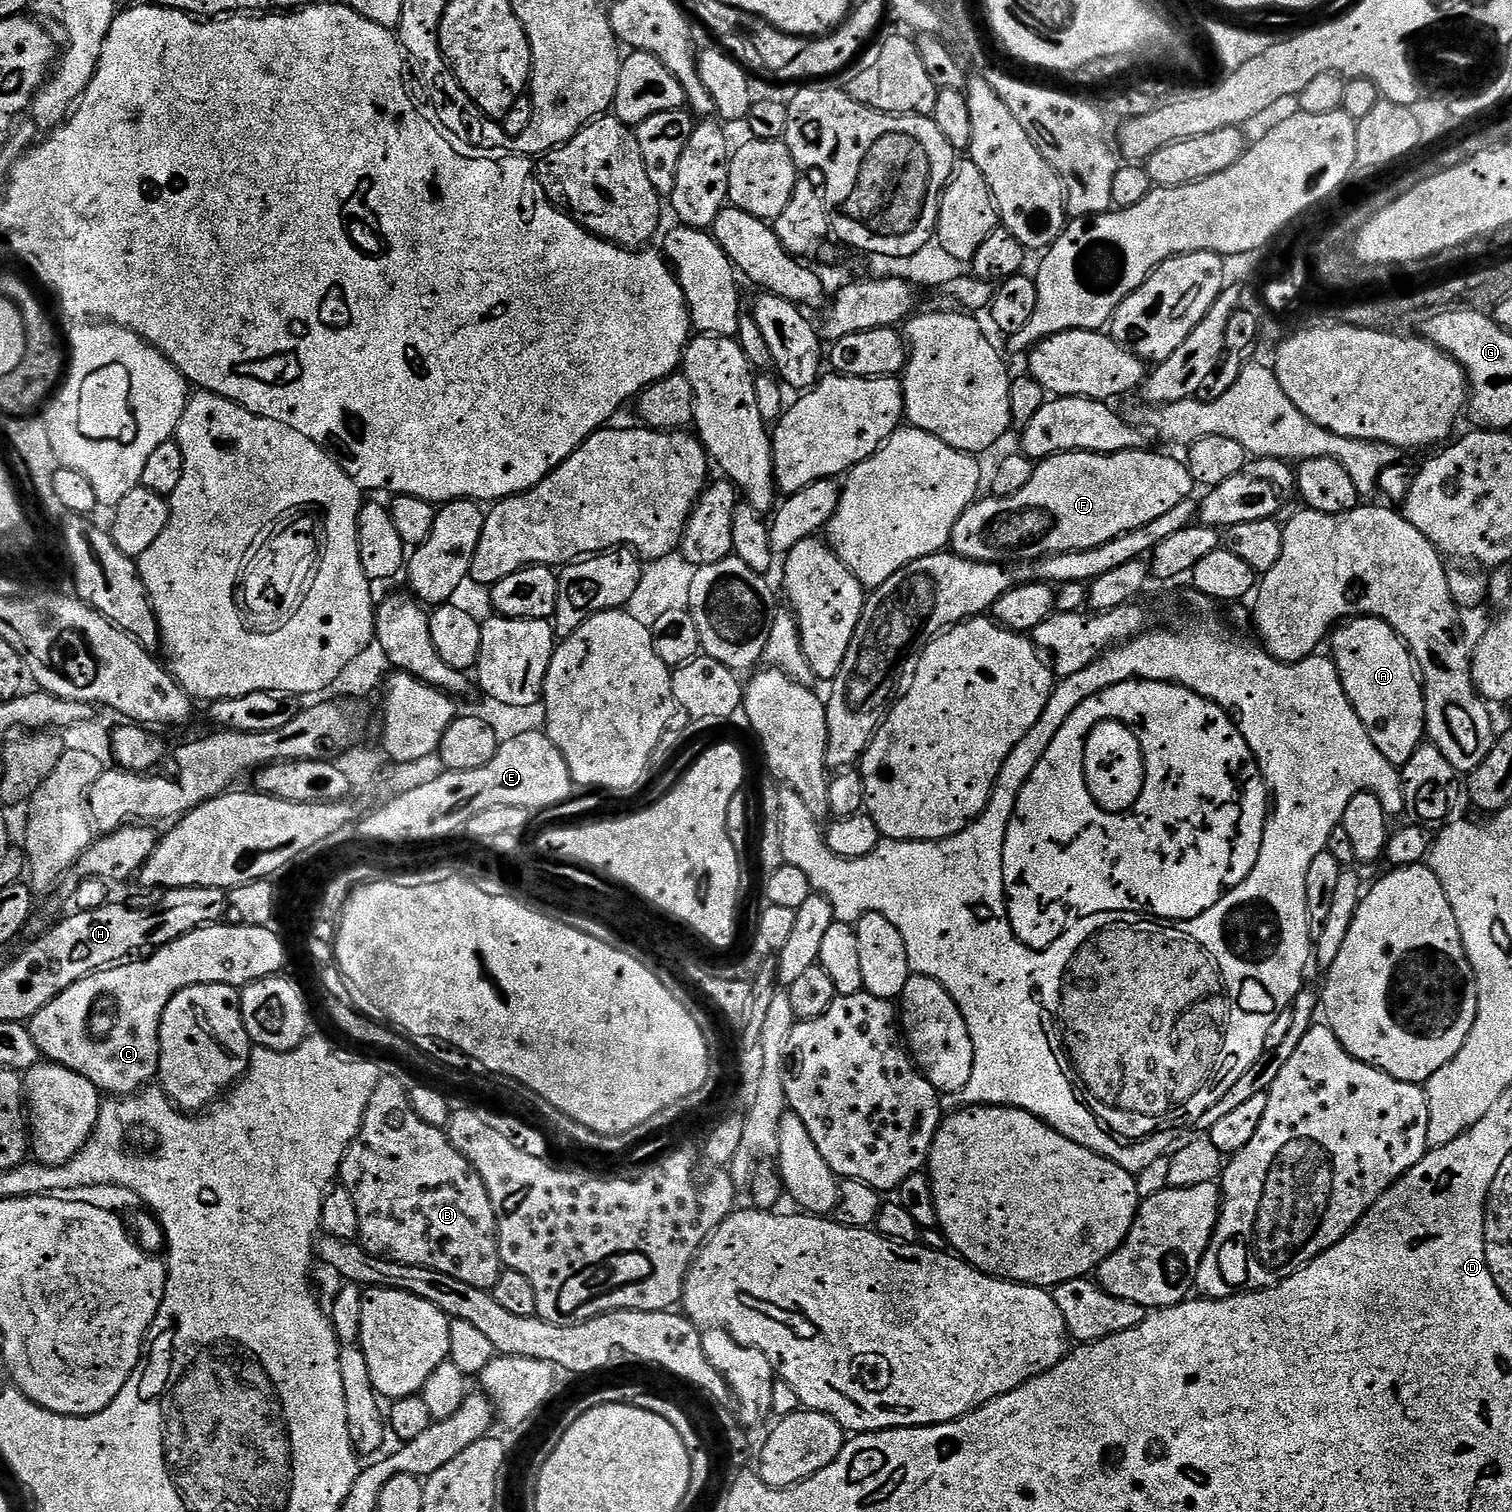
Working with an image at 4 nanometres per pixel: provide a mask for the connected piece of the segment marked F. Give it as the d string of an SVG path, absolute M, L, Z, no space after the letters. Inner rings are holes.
M1133 450L1114 454L1059 452L1056 456L1041 460L1033 467L1030 482L1026 482L1018 494L989 495L988 500L977 499L964 511L952 531L951 551L983 564L1012 566L1017 562L1037 560L1059 552L1090 550L1130 530L1138 530L1146 526L1146 522L1154 522L1154 518L1174 510L1178 502L1193 495L1194 481L1187 463L1183 459L1175 460L1172 456L1152 451Z

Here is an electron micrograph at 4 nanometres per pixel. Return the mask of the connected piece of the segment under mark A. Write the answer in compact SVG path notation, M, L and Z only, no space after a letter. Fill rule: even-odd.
M1362 616L1349 619L1341 623L1331 633L1330 645L1332 644L1331 655L1336 662L1336 669L1342 682L1342 690L1350 698L1358 718L1362 718L1362 726L1366 726L1366 734L1382 755L1386 762L1397 766L1403 766L1414 758L1414 754L1425 743L1426 733L1424 731L1424 690L1418 669L1413 661L1408 645L1400 639L1400 635L1394 631L1385 620L1375 616Z

